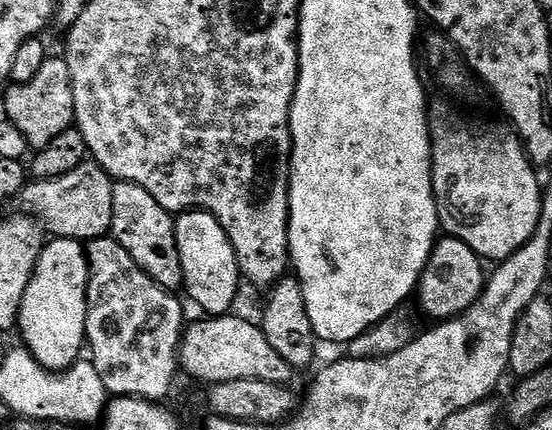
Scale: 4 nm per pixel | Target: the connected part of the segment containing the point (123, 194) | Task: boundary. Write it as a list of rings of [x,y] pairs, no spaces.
[[[116,181],[113,182],[112,192],[114,193],[114,213],[112,214],[111,238],[116,239],[118,245],[122,245],[122,249],[126,249],[126,253],[130,253],[130,257],[134,257],[136,264],[158,286],[173,293],[179,292],[184,286],[184,274],[182,273],[182,261],[178,257],[176,219],[173,212],[162,209],[162,205],[158,205],[158,201],[154,201],[154,197],[150,197],[150,193],[146,193],[146,189],[142,189],[142,185]]]

